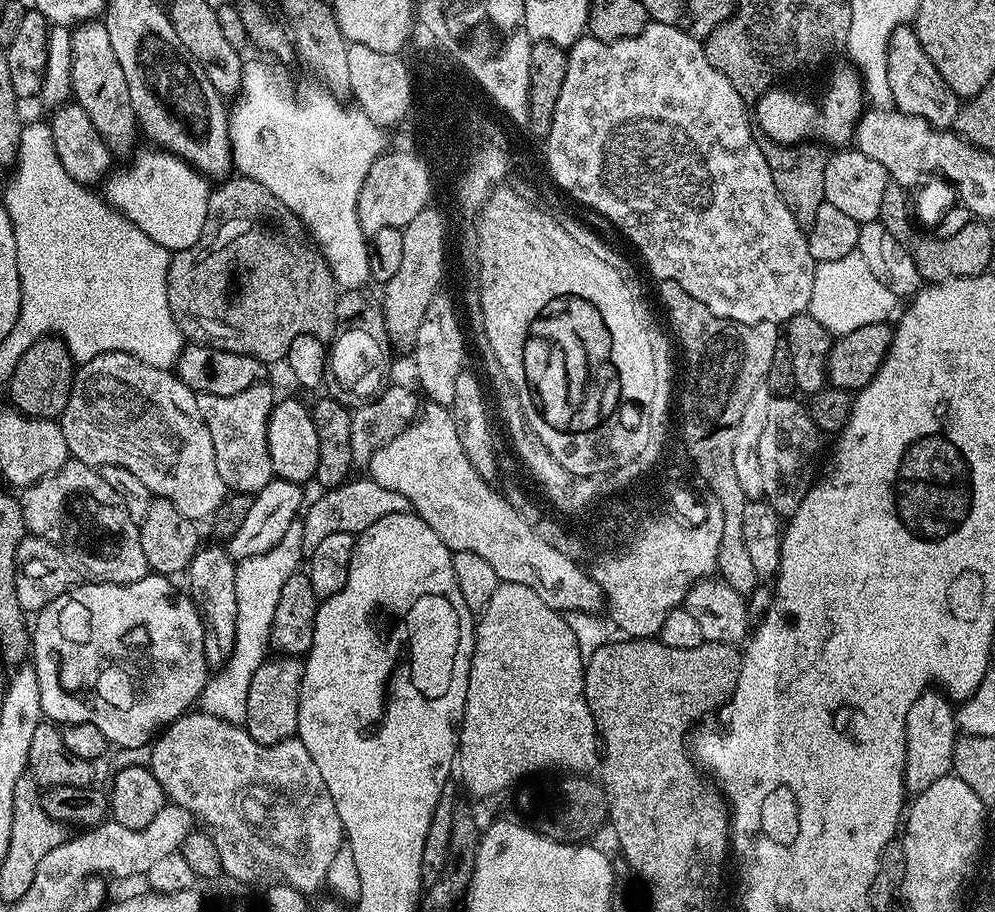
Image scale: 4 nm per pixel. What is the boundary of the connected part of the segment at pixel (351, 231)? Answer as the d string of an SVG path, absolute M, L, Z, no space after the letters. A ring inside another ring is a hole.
M268 58L260 59L264 60L249 59L245 63L238 99L235 101L237 104L233 108L231 105L228 112L228 137L232 143L232 162L235 171L241 176L248 176L251 180L262 182L262 186L266 186L266 190L270 190L270 194L274 194L274 198L278 198L278 202L282 202L282 206L289 208L304 223L305 228L308 230L308 235L312 237L316 247L319 248L320 253L324 256L324 261L328 263L330 274L336 279L336 283L341 289L364 288L372 280L372 275L370 274L370 254L368 253L369 241L366 239L366 234L358 222L358 214L356 213L358 210L358 194L362 190L362 182L366 178L370 166L377 158L384 155L389 147L388 140L384 137L387 136L385 129L378 127L370 118L366 118L363 110L345 102L341 97L335 96L324 86L317 86L318 88L312 88L309 92L304 92L299 96L296 93L295 82L292 81L287 70L280 65L283 63L273 62Z

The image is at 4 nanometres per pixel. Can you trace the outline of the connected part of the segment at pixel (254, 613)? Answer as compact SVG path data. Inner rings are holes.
M304 525L286 530L286 534L282 534L282 542L275 544L269 552L246 558L236 564L235 593L238 618L233 652L204 687L198 701L199 711L209 712L212 716L222 718L231 724L243 725L246 718L246 698L250 694L250 678L254 678L254 670L258 670L258 666L264 664L270 652L278 594L282 594L282 586L298 571L306 556L303 529Z

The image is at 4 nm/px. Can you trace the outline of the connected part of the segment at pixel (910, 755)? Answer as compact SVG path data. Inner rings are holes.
M940 690L924 692L910 706L910 714L906 714L906 766L904 767L904 791L915 794L926 790L938 778L952 772L954 746L958 735L956 708L953 701Z

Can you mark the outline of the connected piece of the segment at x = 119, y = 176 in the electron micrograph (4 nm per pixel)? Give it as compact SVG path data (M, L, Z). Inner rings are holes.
M155 146L147 147L131 157L133 160L129 168L117 167L103 181L102 199L117 212L124 213L126 219L134 222L138 230L142 230L142 234L154 238L158 246L167 248L171 253L181 252L194 246L194 242L198 242L202 234L208 213L210 184L173 152L166 152Z

